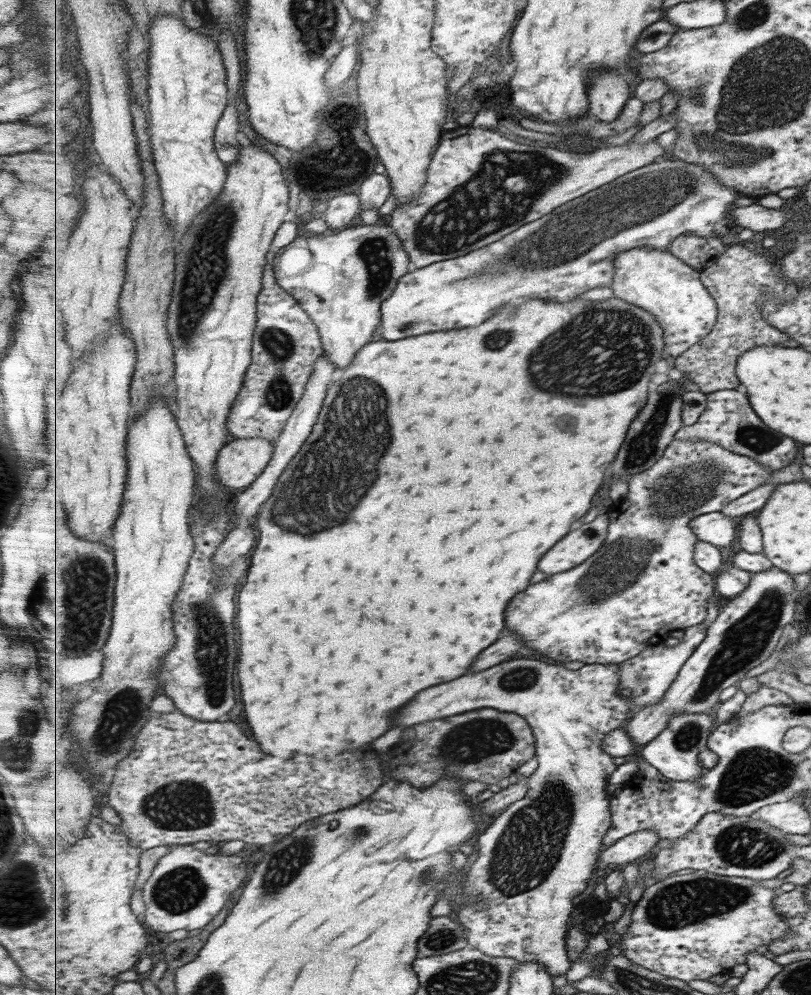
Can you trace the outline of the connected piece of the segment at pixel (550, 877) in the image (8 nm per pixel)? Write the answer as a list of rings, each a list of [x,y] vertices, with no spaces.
[[[513,658],[485,672],[447,682],[447,688],[445,684],[433,686],[423,694],[417,694],[409,706],[395,714],[397,726],[415,726],[489,707],[528,719],[537,738],[538,769],[529,777],[527,796],[509,805],[478,836],[479,851],[470,862],[471,869],[464,881],[468,902],[459,910],[457,920],[467,928],[471,948],[489,956],[543,963],[553,978],[567,974],[571,968],[569,921],[578,908],[573,900],[587,890],[591,878],[597,878],[597,865],[606,847],[604,836],[612,828],[613,789],[609,788],[608,782],[618,765],[605,753],[603,742],[613,731],[625,728],[636,711],[629,697],[617,695],[621,689],[618,672],[617,664],[591,664],[567,670],[557,662],[543,663],[541,658]]]

